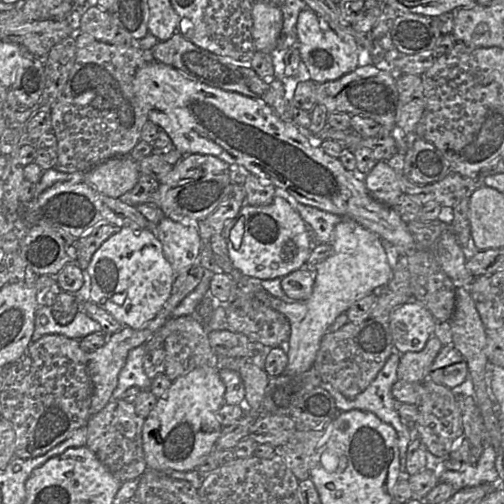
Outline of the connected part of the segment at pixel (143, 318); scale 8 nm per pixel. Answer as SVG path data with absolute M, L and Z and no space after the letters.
M120 228L93 255L85 270L90 278L90 300L124 327L142 329L153 320L171 295L178 275L163 254L153 230Z

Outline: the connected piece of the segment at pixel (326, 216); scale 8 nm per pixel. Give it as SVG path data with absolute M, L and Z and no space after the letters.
M303 204L293 209L297 210L307 230L312 233L313 245L331 244L335 226L342 220L341 216Z

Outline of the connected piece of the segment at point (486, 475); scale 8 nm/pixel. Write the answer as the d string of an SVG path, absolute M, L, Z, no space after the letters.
M484 424L484 450L480 459L465 470L447 470L440 476L440 481L451 484L458 492L464 488L475 487L484 483L490 483L500 488L500 478L496 469L497 453L490 443L488 431Z

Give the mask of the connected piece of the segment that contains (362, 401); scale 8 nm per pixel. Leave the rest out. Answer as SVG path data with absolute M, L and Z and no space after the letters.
M394 352L387 360L383 368L380 370L376 378L371 382L371 384L359 395L353 399L345 397L341 392L335 389L331 384L327 382L321 382L320 387L325 389L335 400L336 407L340 411L349 411L352 409L358 409L361 411L368 411L374 413L383 422L390 424L397 432L398 435L398 445L400 453L400 478L409 478L409 474L406 470L406 456L409 444L414 437L413 432L403 424L398 413L398 407L400 402L398 402L392 395L392 387L398 381L397 369L400 362L400 354Z

